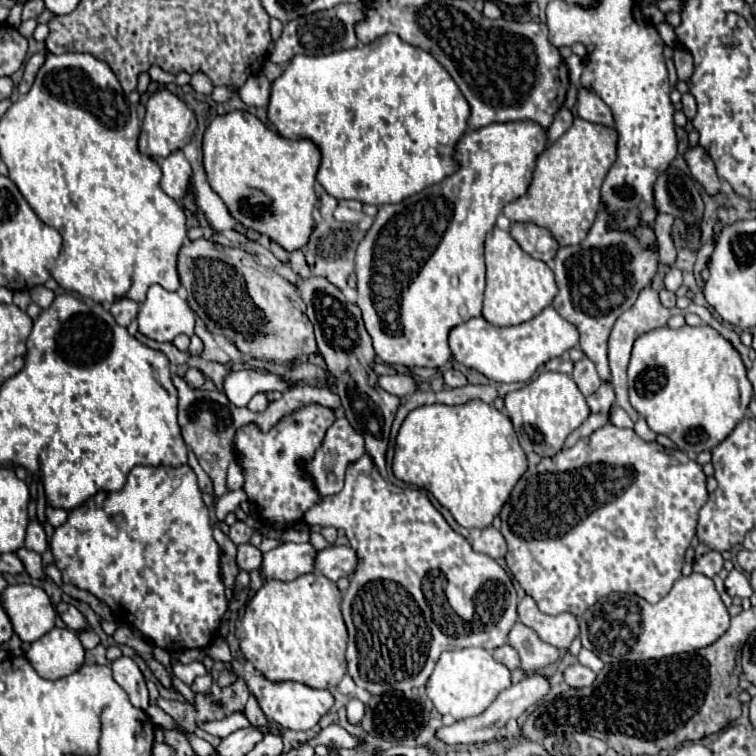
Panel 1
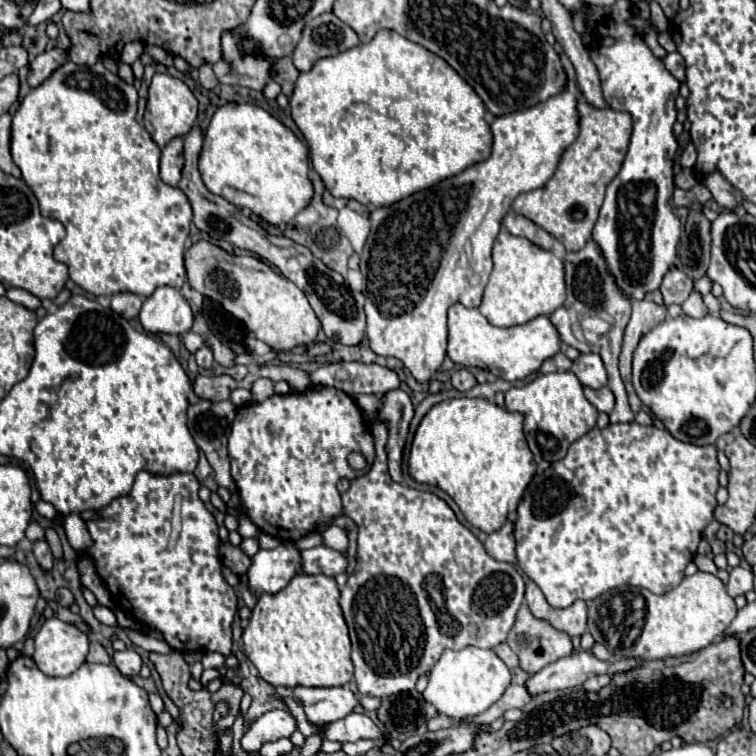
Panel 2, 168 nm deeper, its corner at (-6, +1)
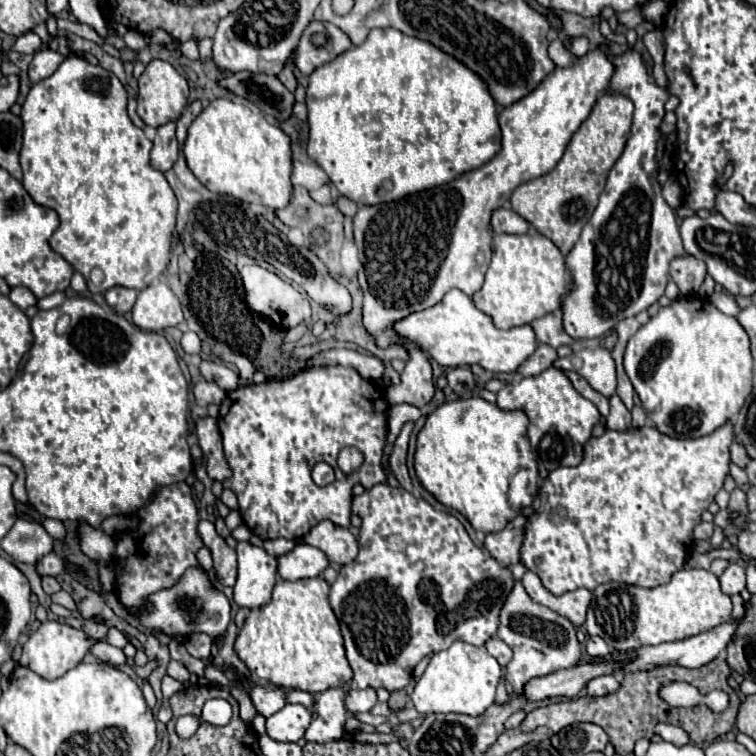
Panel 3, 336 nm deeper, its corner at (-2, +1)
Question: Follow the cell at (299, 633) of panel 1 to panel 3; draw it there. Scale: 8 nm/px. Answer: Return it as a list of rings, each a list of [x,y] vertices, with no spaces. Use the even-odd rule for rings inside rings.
[[[321,576],[295,582],[277,580],[273,600],[249,612],[247,624],[243,624],[235,640],[235,652],[253,676],[275,686],[311,690],[315,694],[341,688],[351,680],[353,670],[345,658],[343,636],[327,594],[329,584]]]

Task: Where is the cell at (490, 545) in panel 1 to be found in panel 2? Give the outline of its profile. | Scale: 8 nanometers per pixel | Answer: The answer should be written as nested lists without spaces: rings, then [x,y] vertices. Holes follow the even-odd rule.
[[[505,522],[497,532],[489,534],[485,540],[485,550],[501,562],[515,562],[515,538],[513,538],[513,524]]]

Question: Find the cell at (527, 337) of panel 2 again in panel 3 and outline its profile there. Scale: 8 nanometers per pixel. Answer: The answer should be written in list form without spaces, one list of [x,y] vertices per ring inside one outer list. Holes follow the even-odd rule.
[[[457,288],[449,290],[439,304],[397,320],[393,330],[405,340],[417,344],[445,368],[479,364],[491,372],[515,372],[517,366],[523,364],[537,348],[531,326],[519,326],[511,330],[497,328],[491,316],[475,308],[471,298]]]

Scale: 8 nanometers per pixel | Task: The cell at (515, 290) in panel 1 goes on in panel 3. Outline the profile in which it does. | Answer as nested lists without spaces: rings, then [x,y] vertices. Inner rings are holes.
[[[539,232],[493,234],[491,264],[487,268],[483,288],[477,290],[471,300],[481,312],[493,318],[495,326],[509,330],[531,324],[533,320],[557,310],[565,290],[565,256],[549,238]]]

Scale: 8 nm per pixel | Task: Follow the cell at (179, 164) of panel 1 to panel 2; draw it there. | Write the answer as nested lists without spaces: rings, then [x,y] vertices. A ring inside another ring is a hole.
[[[173,138],[163,150],[161,150],[161,180],[169,186],[177,186],[181,178],[185,158],[183,158],[183,140]]]

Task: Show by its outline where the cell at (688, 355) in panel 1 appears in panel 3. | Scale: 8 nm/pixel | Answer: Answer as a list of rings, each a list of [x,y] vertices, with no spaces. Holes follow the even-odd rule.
[[[681,296],[669,306],[659,308],[659,312],[631,336],[625,350],[625,372],[649,420],[661,434],[671,438],[699,438],[729,422],[751,394],[753,356],[749,350],[749,336],[737,318],[725,316],[709,300]]]

